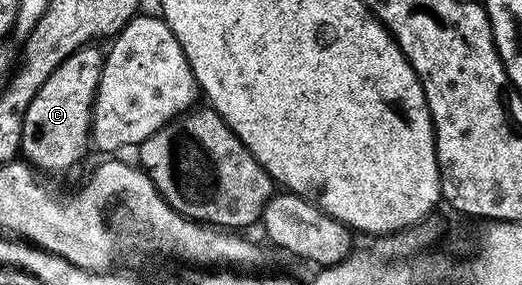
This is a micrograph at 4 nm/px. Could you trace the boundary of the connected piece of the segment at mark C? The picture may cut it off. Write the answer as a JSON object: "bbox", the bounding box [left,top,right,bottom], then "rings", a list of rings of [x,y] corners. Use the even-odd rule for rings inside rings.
{"bbox":[20,43,105,174],"rings":[[[89,43],[71,53],[66,59],[62,59],[62,63],[48,76],[46,83],[38,87],[34,99],[30,99],[30,107],[26,107],[22,119],[20,153],[23,160],[45,174],[60,173],[63,169],[70,168],[83,155],[84,148],[89,148],[92,135],[92,108],[96,102],[96,92],[105,58],[105,54],[99,53],[96,47],[95,44]]]}

